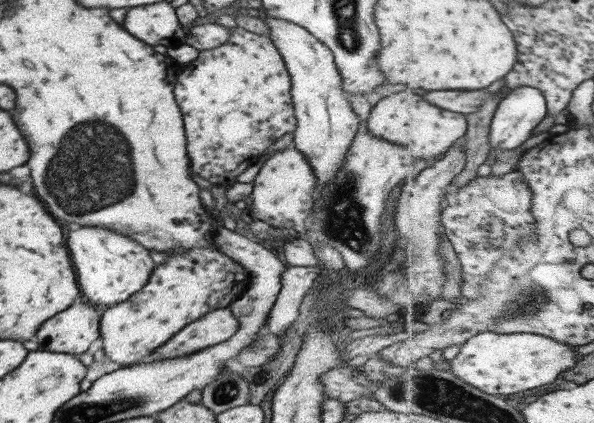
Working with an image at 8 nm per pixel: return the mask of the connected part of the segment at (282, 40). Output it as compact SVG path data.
M266 17L267 36L281 54L291 81L291 101L295 118L292 146L309 163L313 176L317 179L315 188L331 185L344 163L349 146L359 127L359 116L353 112L350 103L341 90L341 78L334 64L331 51L317 41L303 27L293 25L283 19Z

